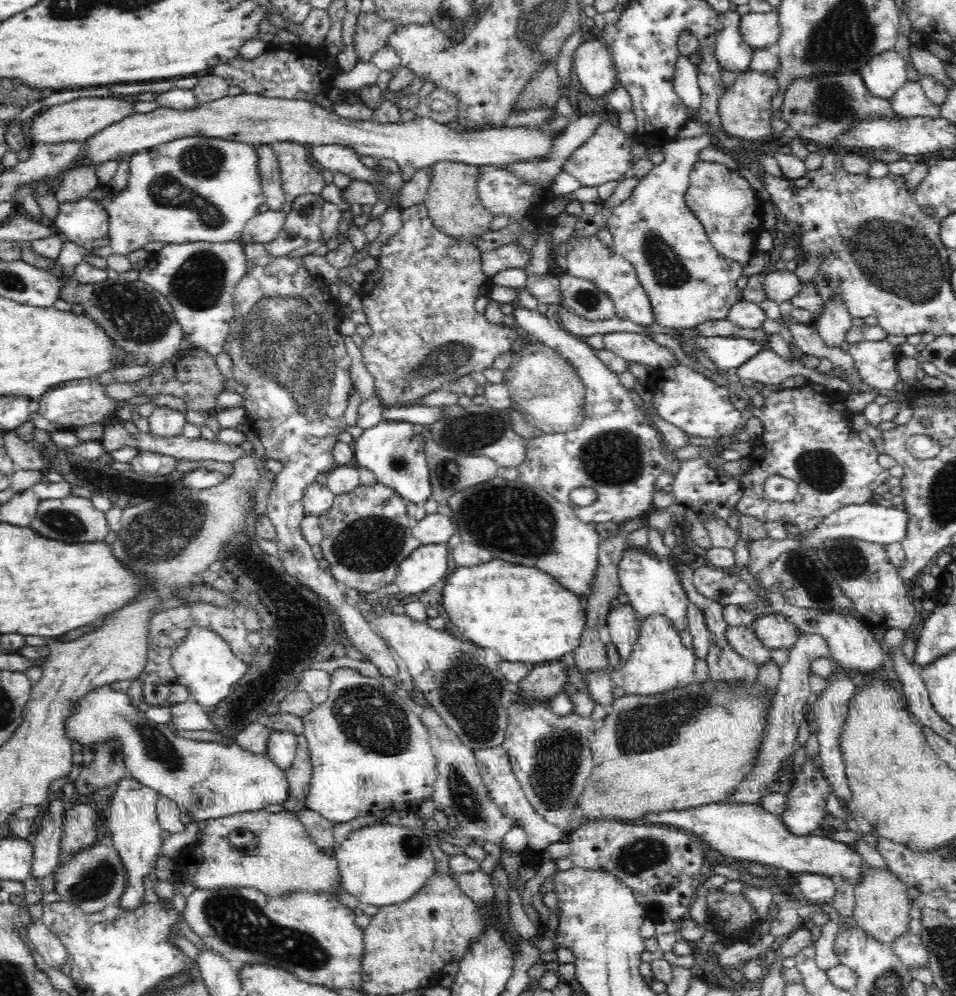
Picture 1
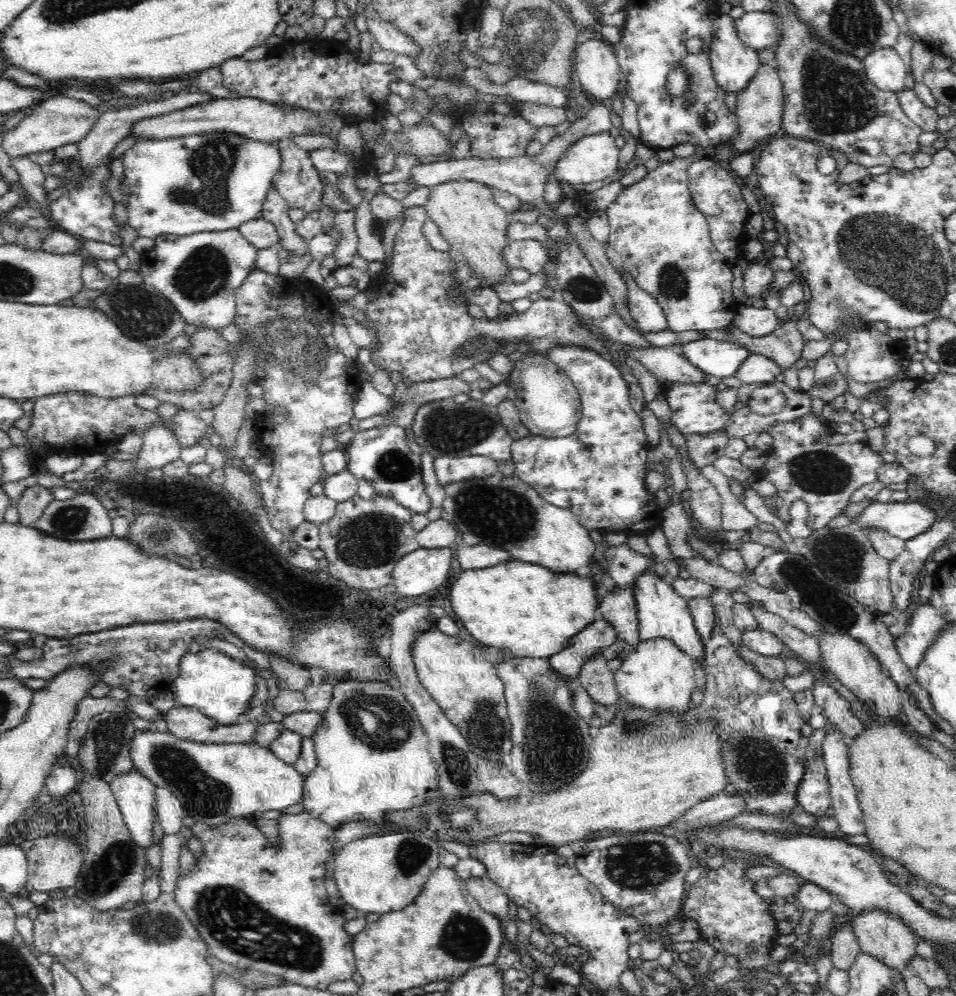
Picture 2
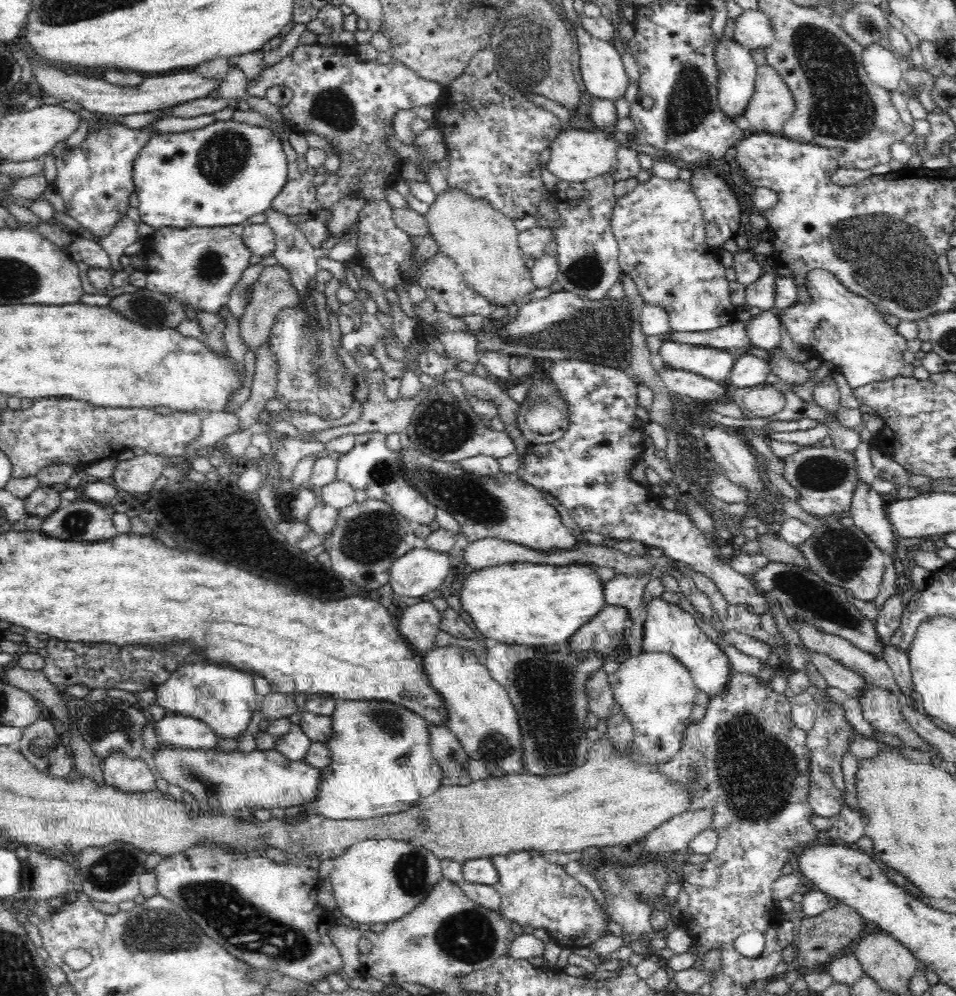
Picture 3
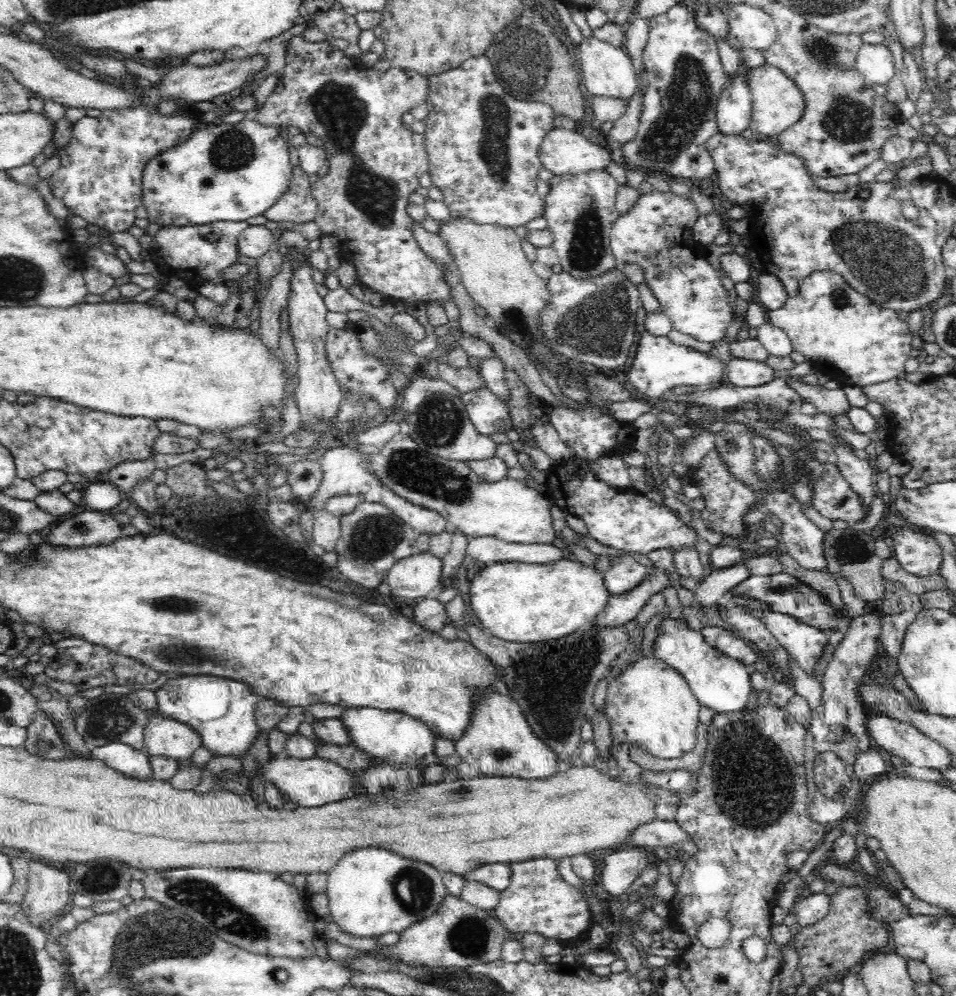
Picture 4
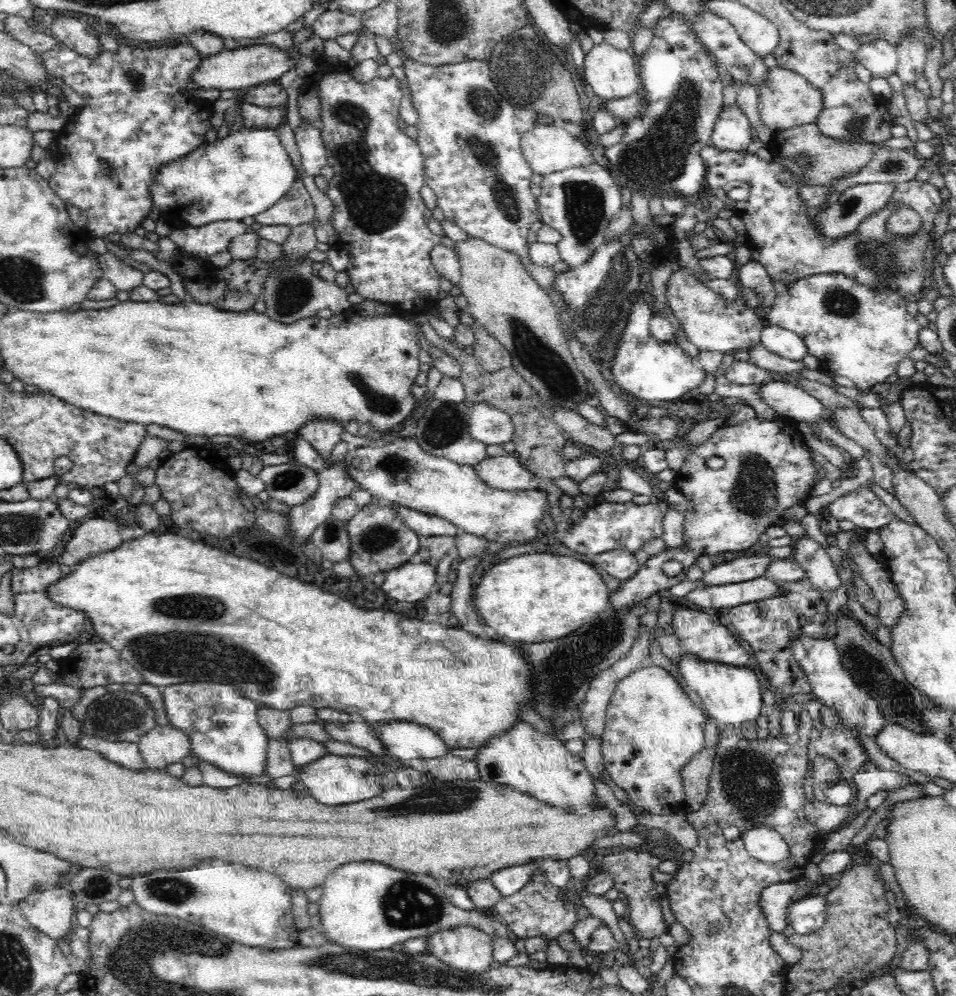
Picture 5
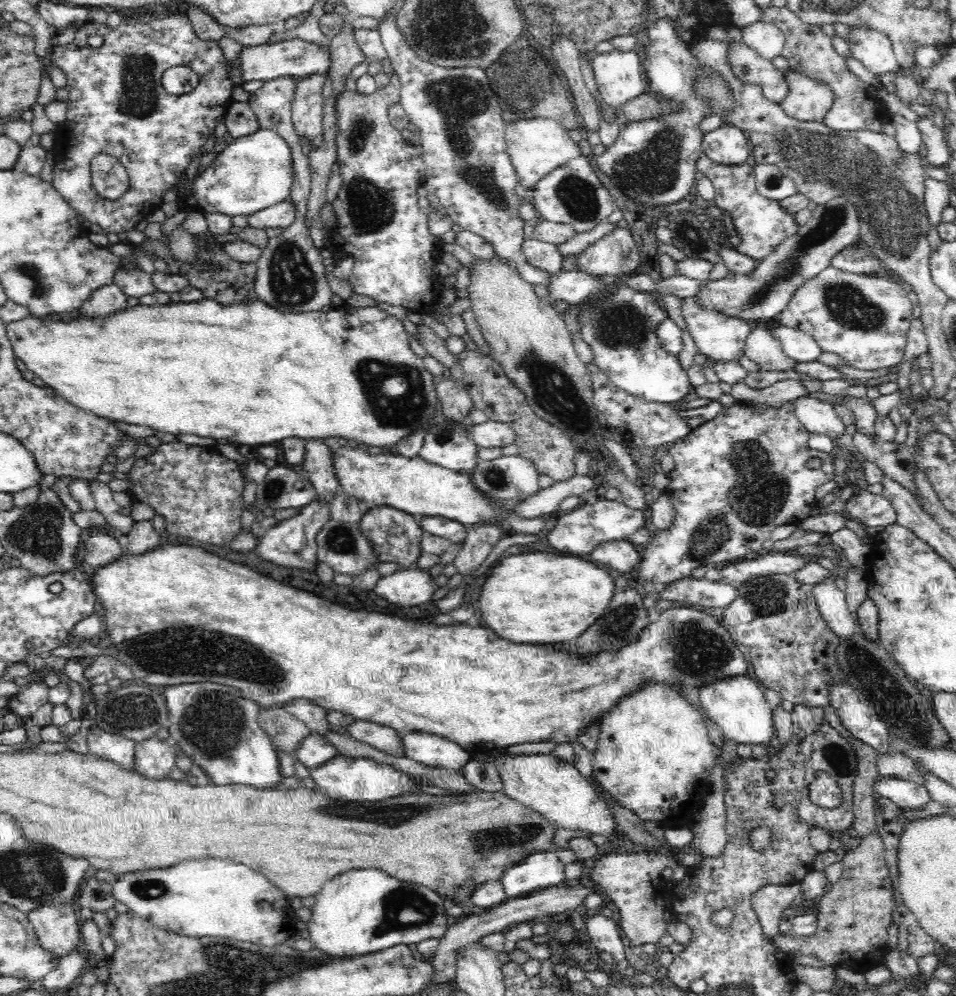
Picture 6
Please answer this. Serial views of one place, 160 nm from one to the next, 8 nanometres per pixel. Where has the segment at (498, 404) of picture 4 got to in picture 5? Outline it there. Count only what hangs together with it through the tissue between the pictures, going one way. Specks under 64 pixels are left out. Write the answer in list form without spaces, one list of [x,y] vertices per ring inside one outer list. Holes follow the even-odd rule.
[[[474,404],[469,421],[469,431],[472,438],[489,444],[504,444],[512,440],[514,424],[511,417],[488,404]]]

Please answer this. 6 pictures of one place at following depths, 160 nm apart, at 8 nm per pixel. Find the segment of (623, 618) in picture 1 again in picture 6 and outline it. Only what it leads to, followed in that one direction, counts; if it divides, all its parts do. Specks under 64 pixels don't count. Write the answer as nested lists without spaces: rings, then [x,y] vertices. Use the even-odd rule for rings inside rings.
[[[610,540],[602,542],[590,554],[590,560],[602,564],[606,569],[612,568],[620,574],[635,571],[641,561],[640,554],[636,551],[636,545],[627,540]]]

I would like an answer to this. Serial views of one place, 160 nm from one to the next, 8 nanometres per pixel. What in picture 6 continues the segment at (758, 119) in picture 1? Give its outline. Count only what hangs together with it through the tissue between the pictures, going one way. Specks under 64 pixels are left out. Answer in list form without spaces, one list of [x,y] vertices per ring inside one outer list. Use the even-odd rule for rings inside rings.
[[[792,70],[784,72],[788,80],[788,94],[779,102],[790,118],[806,122],[823,122],[833,107],[833,90],[826,83],[818,83]]]

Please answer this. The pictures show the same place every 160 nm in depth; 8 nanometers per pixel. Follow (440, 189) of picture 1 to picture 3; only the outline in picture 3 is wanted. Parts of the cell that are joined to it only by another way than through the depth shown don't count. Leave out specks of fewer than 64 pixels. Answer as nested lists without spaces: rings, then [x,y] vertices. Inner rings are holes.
[[[448,188],[445,193],[437,195],[424,216],[429,231],[439,246],[439,254],[450,257],[458,266],[463,278],[467,281],[467,285],[480,297],[484,297],[490,302],[490,305],[504,304],[504,306],[510,306],[514,302],[516,306],[520,306],[522,300],[528,296],[528,292],[534,290],[534,286],[532,286],[533,272],[525,266],[525,257],[518,244],[518,229],[510,218],[491,208],[490,204],[474,202],[459,190]]]

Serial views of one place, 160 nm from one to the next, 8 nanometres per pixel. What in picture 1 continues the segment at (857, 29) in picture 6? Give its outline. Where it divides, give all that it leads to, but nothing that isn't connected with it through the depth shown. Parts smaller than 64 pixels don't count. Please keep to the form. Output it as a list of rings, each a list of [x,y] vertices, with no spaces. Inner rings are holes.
[[[895,49],[874,55],[859,72],[866,88],[876,98],[889,99],[909,80],[907,63]]]

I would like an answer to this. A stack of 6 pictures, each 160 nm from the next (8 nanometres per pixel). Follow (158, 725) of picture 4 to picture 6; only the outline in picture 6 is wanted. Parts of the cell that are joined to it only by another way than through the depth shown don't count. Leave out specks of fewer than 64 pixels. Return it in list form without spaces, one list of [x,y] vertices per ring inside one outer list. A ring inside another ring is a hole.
[[[155,735],[151,736],[136,743],[134,770],[152,780],[168,779],[179,750],[178,743],[171,737],[160,740]]]

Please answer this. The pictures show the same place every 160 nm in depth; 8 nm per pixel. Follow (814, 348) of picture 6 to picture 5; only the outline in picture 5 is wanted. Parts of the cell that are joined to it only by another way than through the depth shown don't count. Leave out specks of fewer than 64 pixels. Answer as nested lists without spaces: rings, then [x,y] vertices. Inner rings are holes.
[[[766,326],[762,330],[761,344],[769,352],[792,361],[802,361],[808,354],[808,347],[801,336],[780,326]]]

